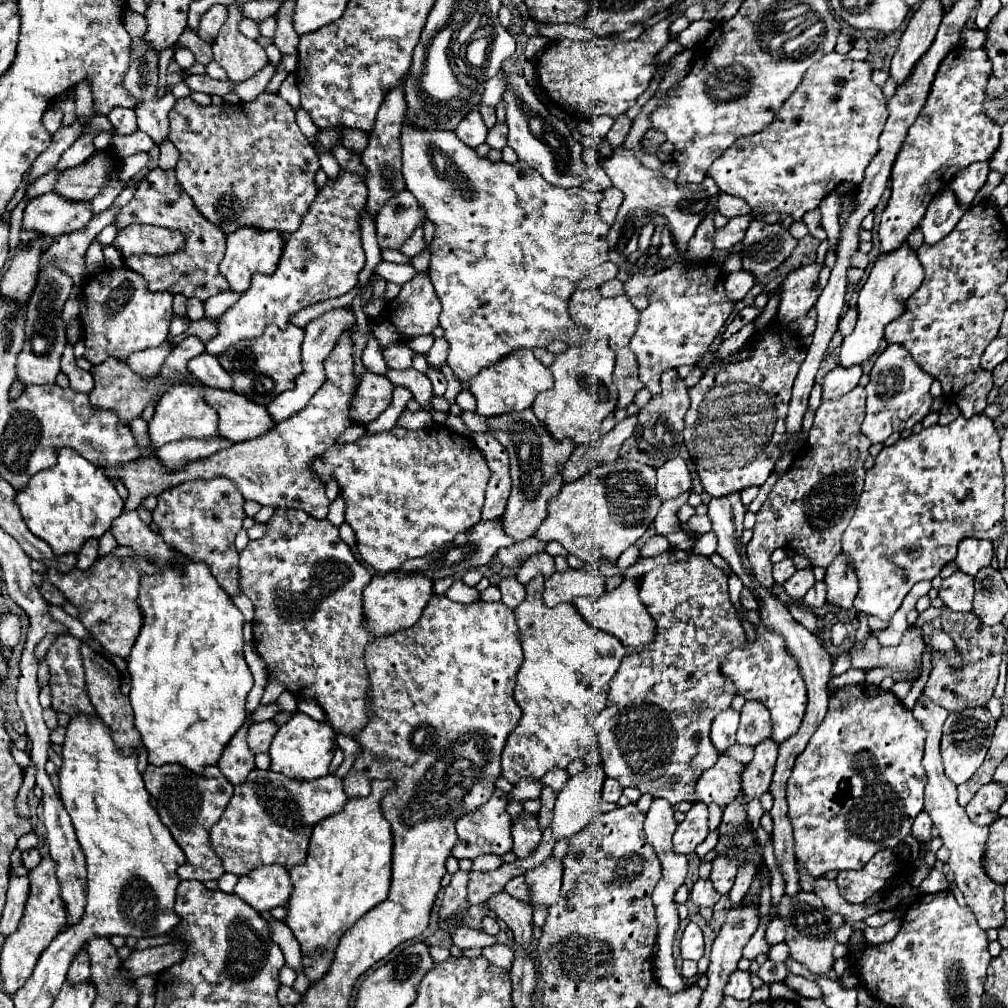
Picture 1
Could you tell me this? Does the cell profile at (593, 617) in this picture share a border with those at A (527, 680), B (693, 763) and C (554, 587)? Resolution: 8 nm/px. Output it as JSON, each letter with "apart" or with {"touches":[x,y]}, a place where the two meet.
{"A":{"touches":[598,628]},"B":{"touches":[652,619]},"C":{"touches":[588,596]}}

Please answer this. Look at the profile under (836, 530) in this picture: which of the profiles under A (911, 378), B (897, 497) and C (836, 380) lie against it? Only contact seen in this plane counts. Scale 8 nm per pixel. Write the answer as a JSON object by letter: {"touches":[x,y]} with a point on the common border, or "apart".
{"A":{"touches":[864,418]},"B":{"touches":[854,511]},"C":{"touches":[840,397]}}

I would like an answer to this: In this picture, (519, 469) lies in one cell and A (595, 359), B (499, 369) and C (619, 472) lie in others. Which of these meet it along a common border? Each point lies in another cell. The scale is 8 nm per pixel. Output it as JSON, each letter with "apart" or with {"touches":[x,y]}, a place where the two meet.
{"A":{"touches":[548,432]},"B":{"touches":[509,412]},"C":{"touches":[547,508]}}

